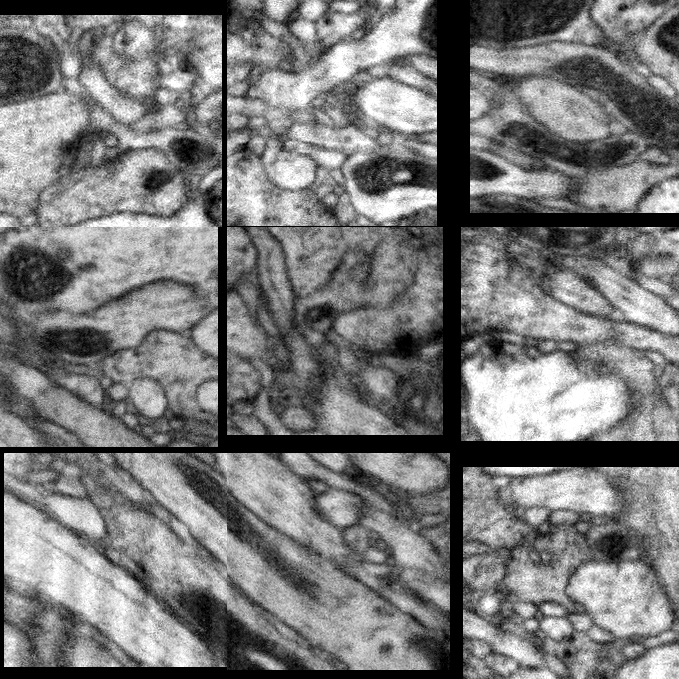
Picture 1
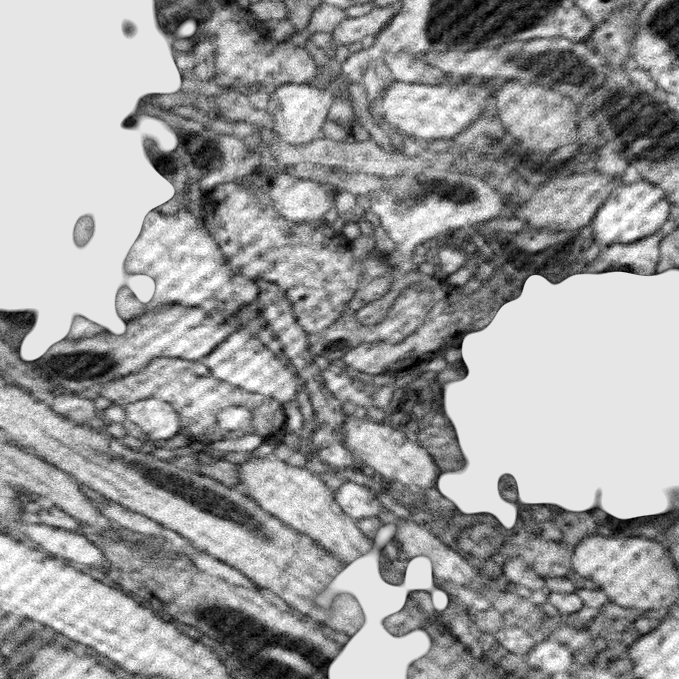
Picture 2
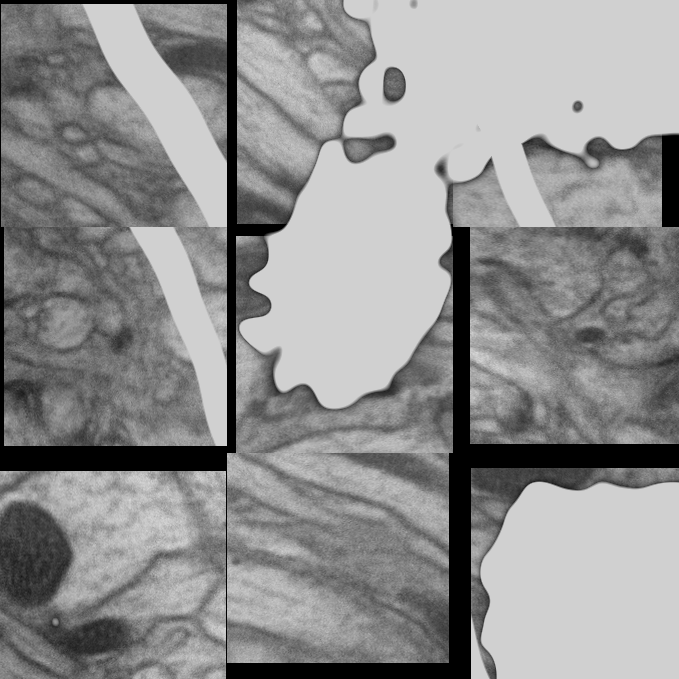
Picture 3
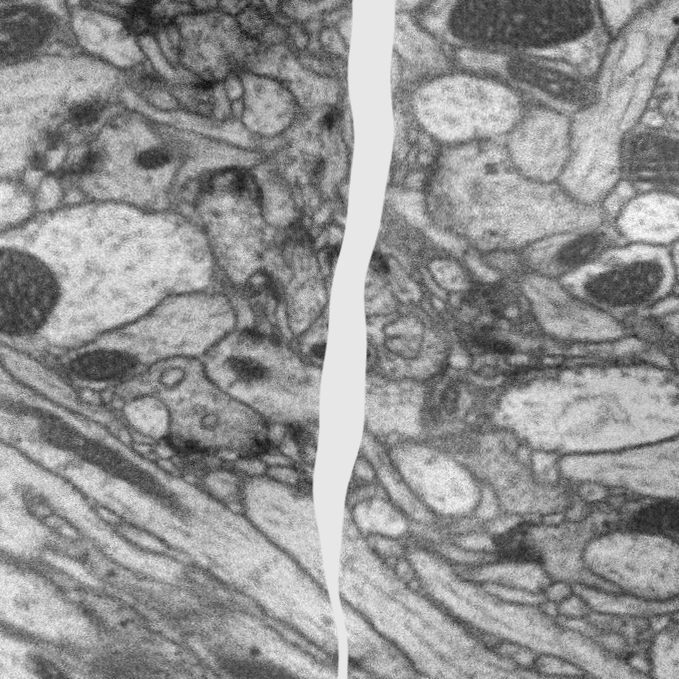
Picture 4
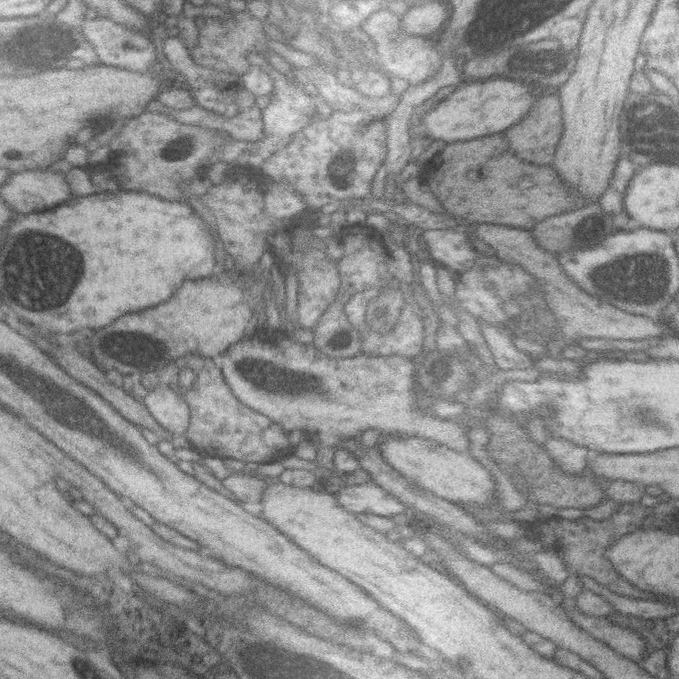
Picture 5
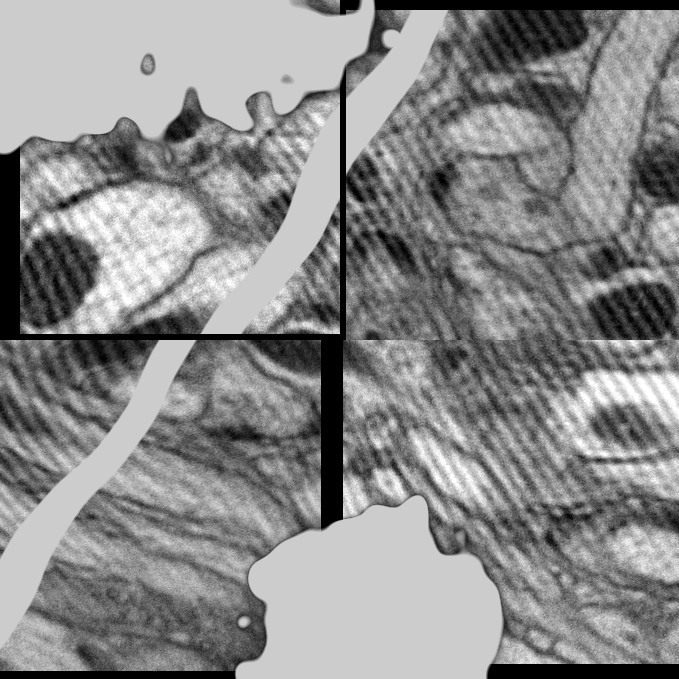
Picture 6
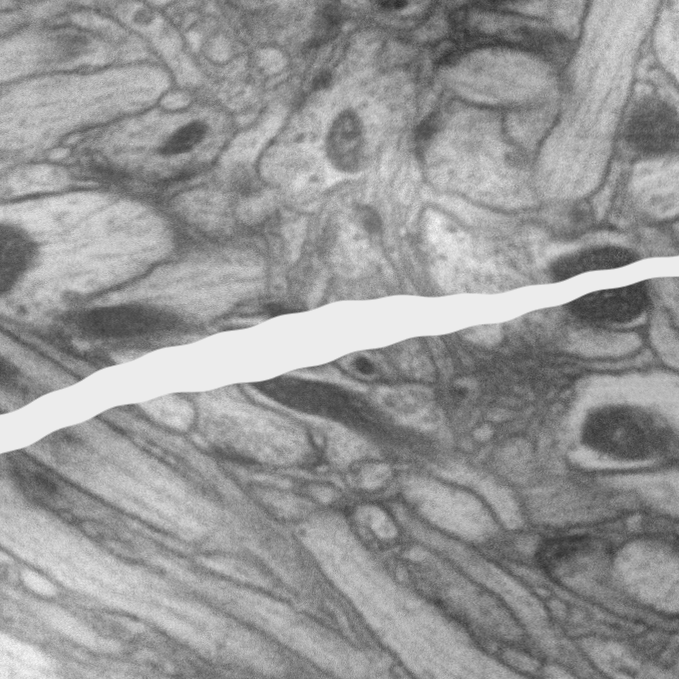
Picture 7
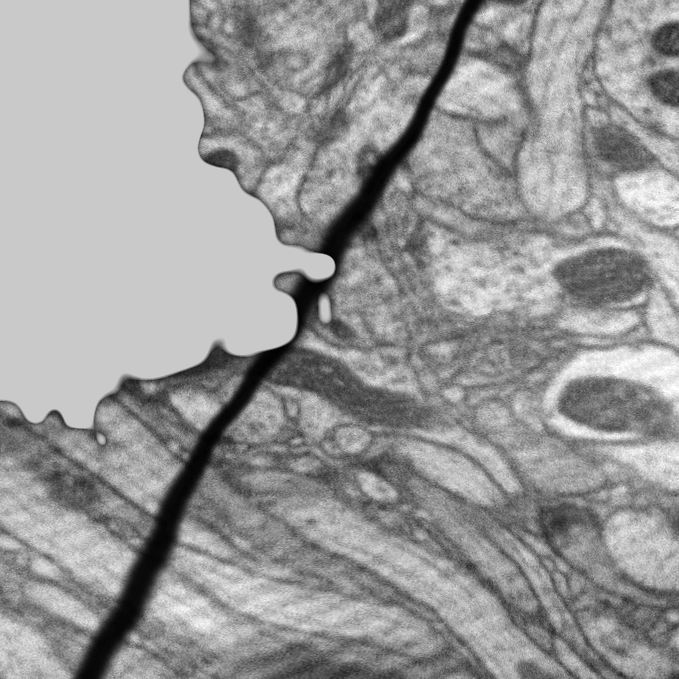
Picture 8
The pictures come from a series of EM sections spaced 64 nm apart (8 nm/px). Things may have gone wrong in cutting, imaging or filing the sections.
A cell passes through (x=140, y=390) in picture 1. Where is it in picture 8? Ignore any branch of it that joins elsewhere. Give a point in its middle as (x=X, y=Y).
(x=203, y=409)

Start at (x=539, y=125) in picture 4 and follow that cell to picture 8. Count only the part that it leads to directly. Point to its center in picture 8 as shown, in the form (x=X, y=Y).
(x=500, y=143)

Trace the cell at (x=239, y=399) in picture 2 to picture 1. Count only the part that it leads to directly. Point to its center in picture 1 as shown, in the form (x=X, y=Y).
(x=173, y=357)

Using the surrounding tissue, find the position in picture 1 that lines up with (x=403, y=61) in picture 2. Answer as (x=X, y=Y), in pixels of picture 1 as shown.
(x=396, y=62)

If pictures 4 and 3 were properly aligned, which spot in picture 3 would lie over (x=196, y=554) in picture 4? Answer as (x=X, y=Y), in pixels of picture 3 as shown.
(x=429, y=521)

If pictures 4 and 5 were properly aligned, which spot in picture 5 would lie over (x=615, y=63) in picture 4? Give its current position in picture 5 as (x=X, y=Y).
(x=597, y=24)

